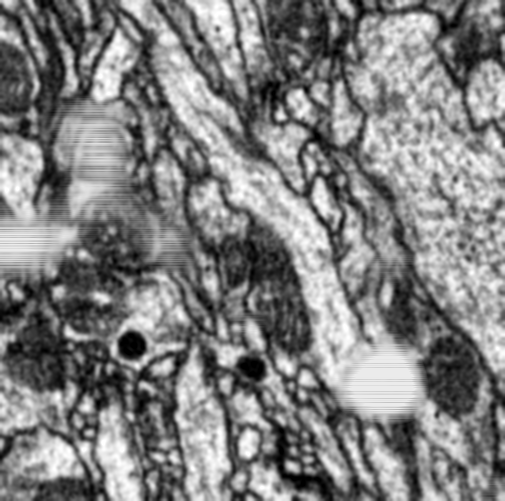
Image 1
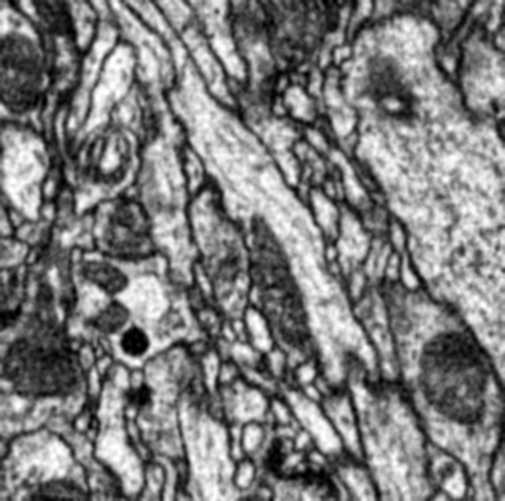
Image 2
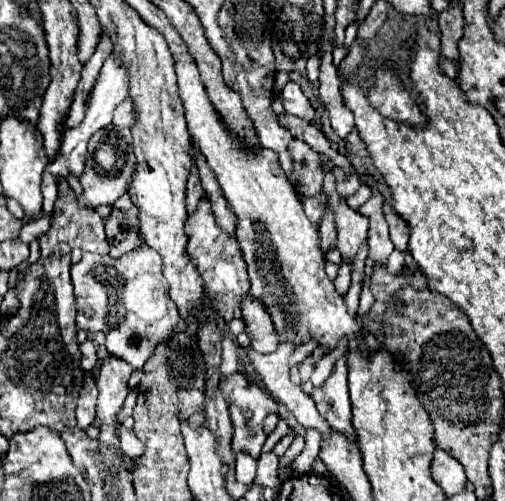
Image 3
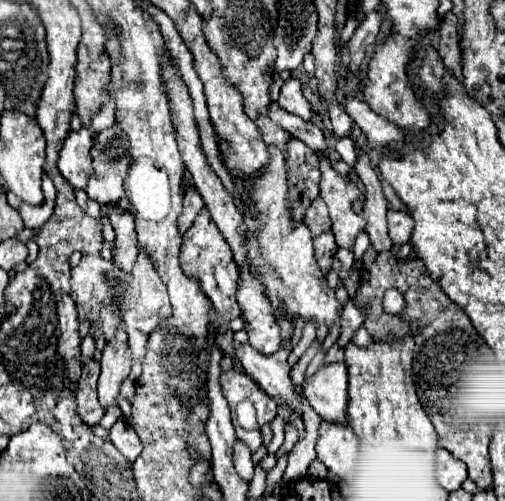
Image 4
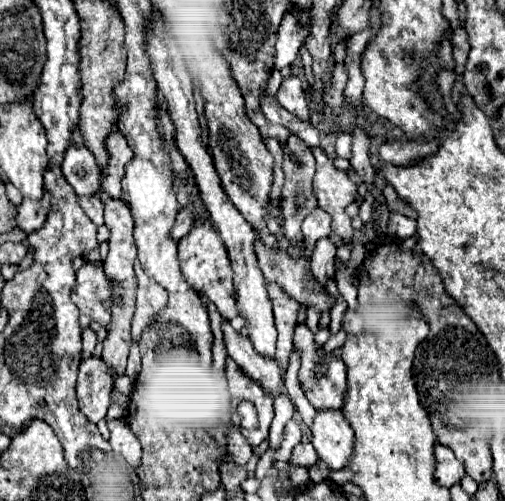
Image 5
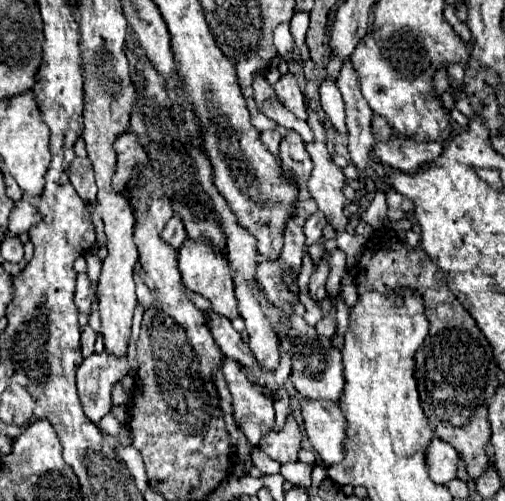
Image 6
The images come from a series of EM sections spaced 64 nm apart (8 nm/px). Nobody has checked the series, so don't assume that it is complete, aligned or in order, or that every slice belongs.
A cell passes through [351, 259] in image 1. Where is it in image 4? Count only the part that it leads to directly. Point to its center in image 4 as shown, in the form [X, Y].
[337, 191]

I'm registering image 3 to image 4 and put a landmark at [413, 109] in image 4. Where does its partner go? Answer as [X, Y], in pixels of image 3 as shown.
[413, 109]

